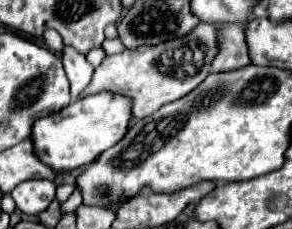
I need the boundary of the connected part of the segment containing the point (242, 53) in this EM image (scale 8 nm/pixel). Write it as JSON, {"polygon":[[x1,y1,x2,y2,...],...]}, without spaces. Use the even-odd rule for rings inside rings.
{"polygon":[[221,24,221,54,213,60,213,72,231,72,251,64,245,34,239,24]]}

